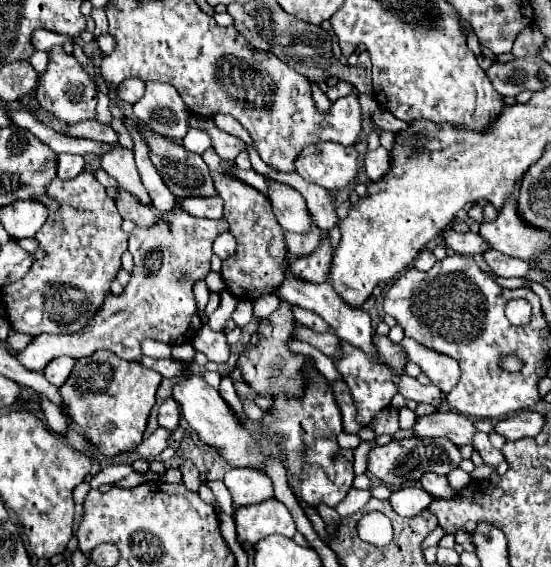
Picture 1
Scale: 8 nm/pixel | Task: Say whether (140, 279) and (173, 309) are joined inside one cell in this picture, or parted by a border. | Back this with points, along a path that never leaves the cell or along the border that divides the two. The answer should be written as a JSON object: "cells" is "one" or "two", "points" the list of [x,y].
{"cells":"one","points":[[156,292]]}

